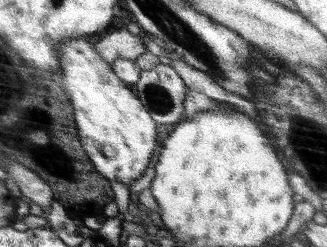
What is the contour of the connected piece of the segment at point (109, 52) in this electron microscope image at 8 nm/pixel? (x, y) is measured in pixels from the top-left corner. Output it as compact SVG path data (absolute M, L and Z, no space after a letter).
M127 28L104 35L97 43L97 49L112 65L116 64L116 60L120 57L137 60L141 55L149 52L146 40L133 35Z

